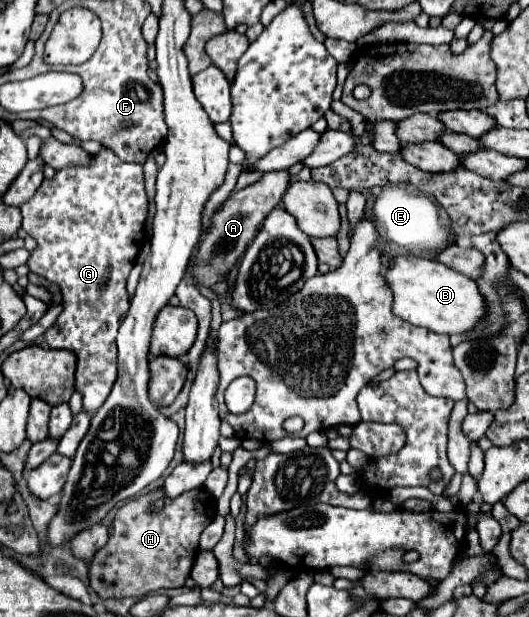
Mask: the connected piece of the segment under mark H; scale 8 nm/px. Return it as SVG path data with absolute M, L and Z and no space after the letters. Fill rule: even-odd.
M155 489L127 501L113 519L107 545L95 553L89 565L91 589L101 599L119 599L143 597L161 587L183 587L199 551L199 537L215 517L215 503L215 497L205 489L191 489L175 499L169 499L163 489ZM153 499L165 499L165 509L157 515L149 515L147 511L149 501Z

